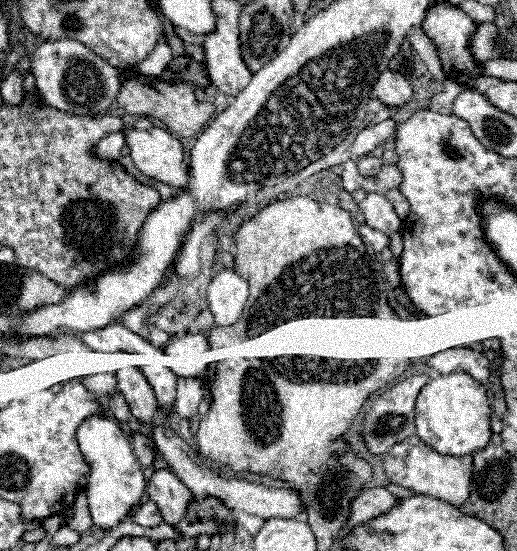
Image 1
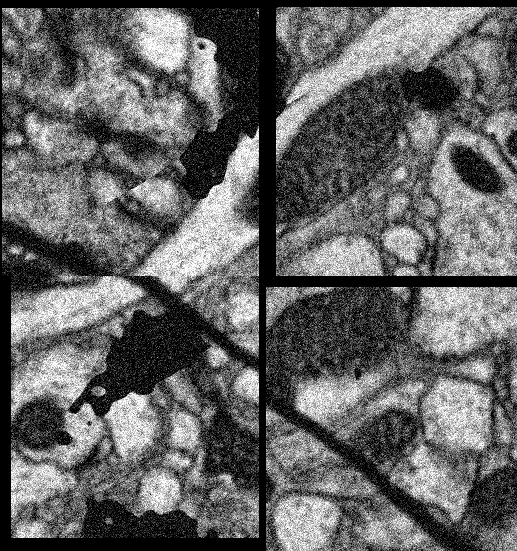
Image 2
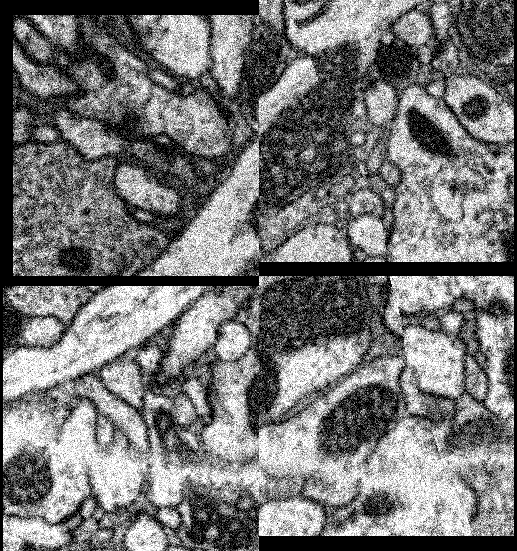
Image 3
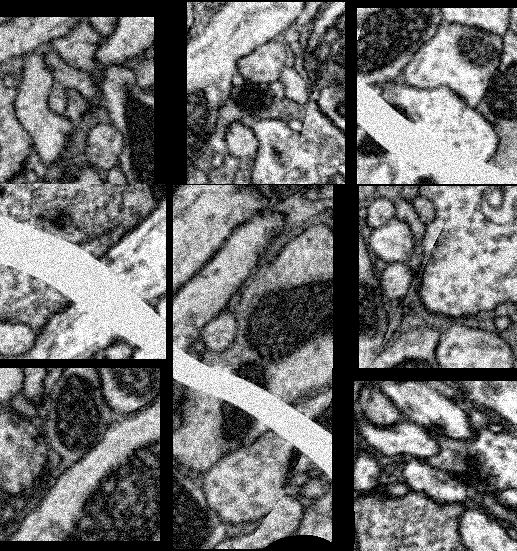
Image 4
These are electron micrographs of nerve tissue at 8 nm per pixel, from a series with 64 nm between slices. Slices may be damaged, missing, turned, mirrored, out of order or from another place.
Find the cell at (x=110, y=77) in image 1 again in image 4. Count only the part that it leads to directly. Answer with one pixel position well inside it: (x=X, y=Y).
(x=444, y=488)

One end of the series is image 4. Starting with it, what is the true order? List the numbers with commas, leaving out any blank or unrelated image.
4, 3, 2, 1

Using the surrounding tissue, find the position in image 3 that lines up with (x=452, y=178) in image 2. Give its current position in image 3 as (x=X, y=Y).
(x=410, y=143)

